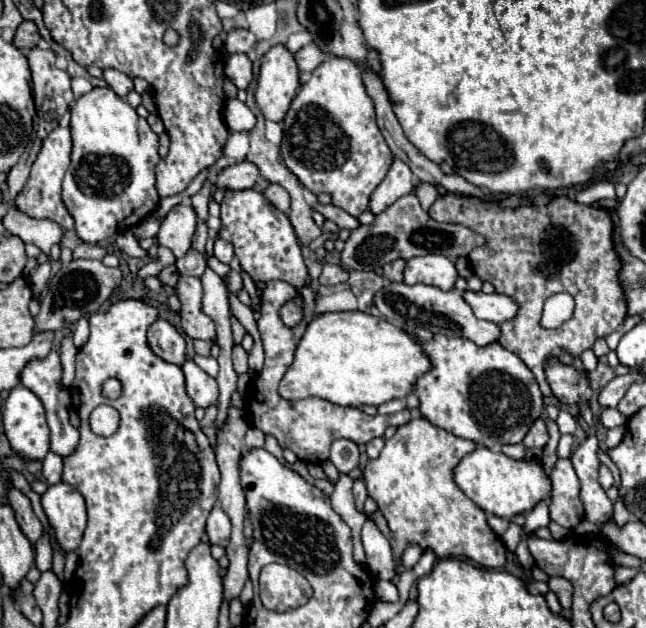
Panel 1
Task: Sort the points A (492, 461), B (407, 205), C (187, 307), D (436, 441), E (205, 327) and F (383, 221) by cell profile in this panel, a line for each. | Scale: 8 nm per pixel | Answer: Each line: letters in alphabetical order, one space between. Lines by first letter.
A
B F
C E
D

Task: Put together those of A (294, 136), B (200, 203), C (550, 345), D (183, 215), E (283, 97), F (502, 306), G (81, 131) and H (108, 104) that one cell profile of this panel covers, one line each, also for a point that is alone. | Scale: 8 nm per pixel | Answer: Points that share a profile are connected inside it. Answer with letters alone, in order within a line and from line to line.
A
B
C
D
E
F
G H

